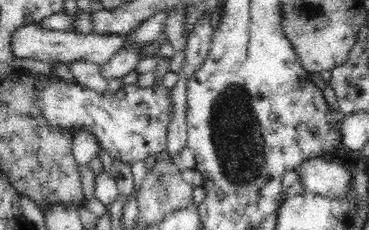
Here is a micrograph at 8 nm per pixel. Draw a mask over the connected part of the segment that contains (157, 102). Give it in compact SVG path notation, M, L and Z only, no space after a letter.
M49 80L39 88L35 94L35 105L40 109L40 115L52 129L68 135L77 135L79 129L87 129L95 135L98 143L98 151L105 151L112 161L120 161L125 165L133 165L137 161L147 159L149 155L159 154L167 145L167 129L171 123L173 113L173 98L171 88L164 87L162 82L156 80L151 87L140 87L139 84L123 84L116 93L105 91L97 93L88 86L82 87L77 81Z

